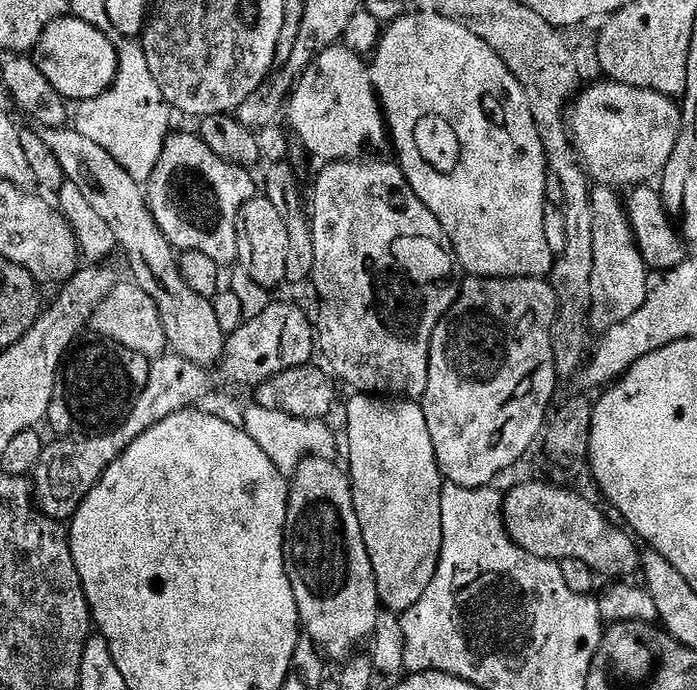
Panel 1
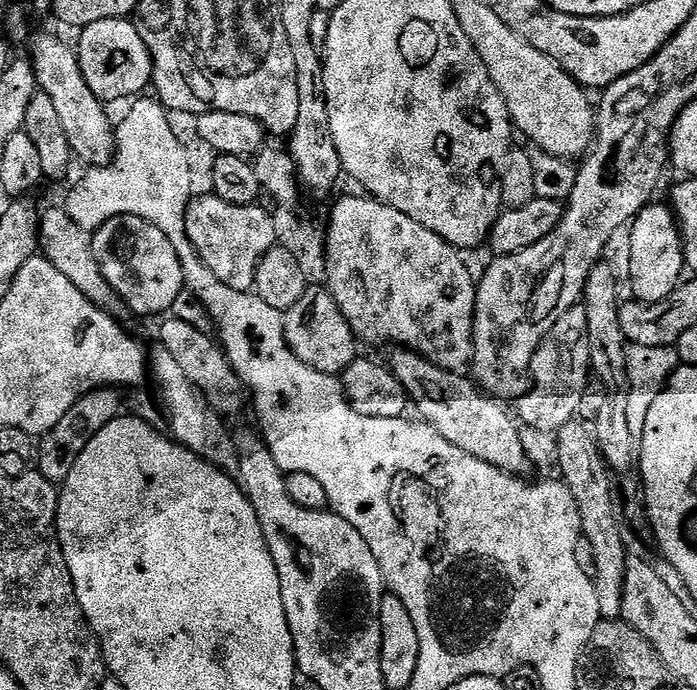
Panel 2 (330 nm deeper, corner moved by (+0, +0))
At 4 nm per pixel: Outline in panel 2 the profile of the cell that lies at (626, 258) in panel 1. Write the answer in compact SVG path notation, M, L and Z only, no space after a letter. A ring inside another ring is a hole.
M577 306L566 310L566 314L558 318L554 330L550 330L550 334L541 342L534 354L530 387L518 400L519 423L524 426L529 424L540 432L555 434L562 426L577 419L591 366L586 310L582 306Z

